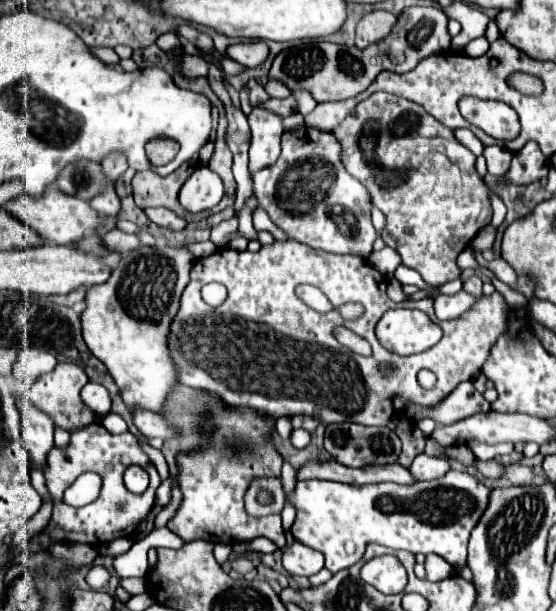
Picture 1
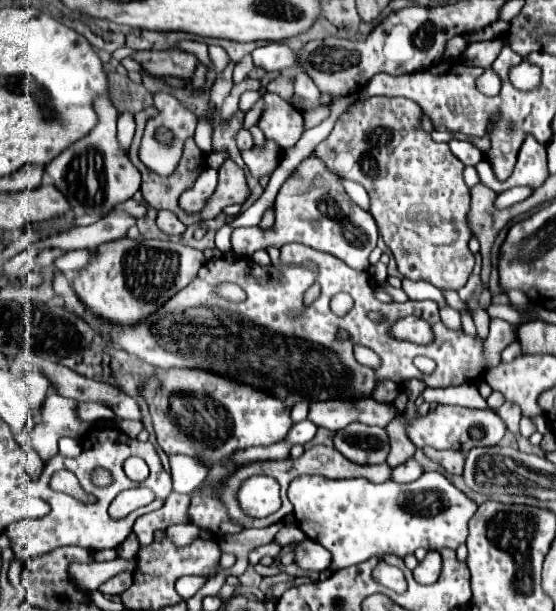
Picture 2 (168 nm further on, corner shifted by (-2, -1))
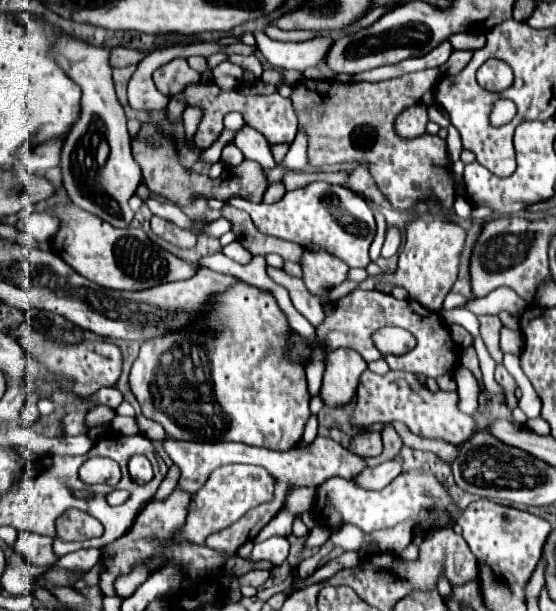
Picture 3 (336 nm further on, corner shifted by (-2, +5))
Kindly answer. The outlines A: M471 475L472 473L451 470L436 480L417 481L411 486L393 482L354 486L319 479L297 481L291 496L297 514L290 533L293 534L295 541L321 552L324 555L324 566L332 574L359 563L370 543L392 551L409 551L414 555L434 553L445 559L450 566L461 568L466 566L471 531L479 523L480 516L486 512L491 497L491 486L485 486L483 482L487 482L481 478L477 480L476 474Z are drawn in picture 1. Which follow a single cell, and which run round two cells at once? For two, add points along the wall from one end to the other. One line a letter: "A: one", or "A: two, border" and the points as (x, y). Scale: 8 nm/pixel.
A: one

